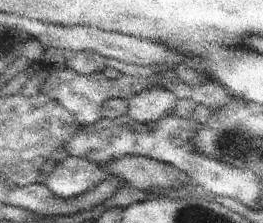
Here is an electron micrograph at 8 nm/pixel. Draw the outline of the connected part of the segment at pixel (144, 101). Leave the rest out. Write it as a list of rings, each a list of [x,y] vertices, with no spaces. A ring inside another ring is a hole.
[[[150,85],[127,98],[127,114],[139,123],[153,123],[173,113],[178,98],[170,90]]]

